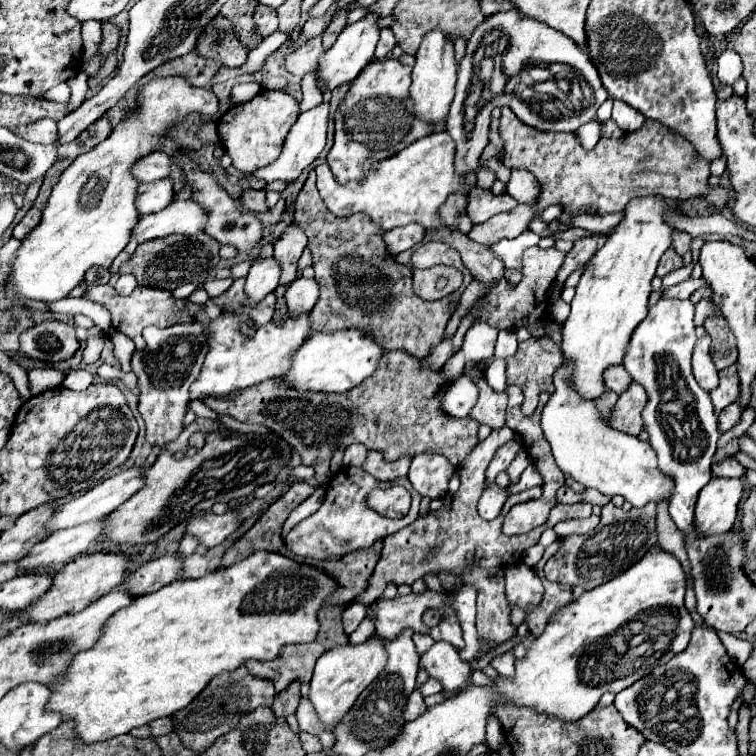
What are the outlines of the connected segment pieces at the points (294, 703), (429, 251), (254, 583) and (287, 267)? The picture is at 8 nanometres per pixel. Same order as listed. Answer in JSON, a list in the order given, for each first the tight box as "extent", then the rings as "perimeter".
[{"extent":[272,682,300,720],"perimeter":[[[294,682],[290,684],[284,692],[278,692],[276,698],[274,698],[274,704],[272,704],[272,712],[278,720],[286,720],[288,716],[296,714],[296,708],[300,704],[300,684]]]},{"extent":[414,242,464,272],"perimeter":[[[428,242],[414,252],[416,268],[432,268],[436,264],[448,264],[448,266],[454,266],[460,272],[464,272],[464,264],[460,260],[458,250],[454,250],[442,242]]]},{"extent":[48,552,338,744],"perimeter":[[[254,552],[252,556],[248,556],[244,562],[238,562],[238,564],[232,564],[228,568],[222,568],[222,570],[216,570],[216,572],[210,572],[202,578],[182,578],[182,580],[174,580],[172,584],[156,590],[156,592],[150,592],[150,594],[142,594],[134,600],[134,604],[130,604],[128,608],[122,608],[120,612],[116,612],[116,616],[112,616],[112,620],[108,620],[108,624],[104,626],[102,630],[102,638],[100,638],[100,644],[96,644],[94,648],[86,650],[86,652],[80,652],[74,656],[66,676],[58,682],[52,682],[50,688],[52,688],[52,698],[48,702],[48,710],[56,710],[56,712],[62,712],[64,718],[72,718],[76,722],[76,734],[86,742],[86,744],[92,744],[92,742],[100,742],[100,740],[108,740],[108,738],[114,738],[114,736],[120,736],[120,734],[128,734],[132,728],[138,728],[142,724],[148,724],[156,718],[164,718],[164,716],[172,716],[174,712],[182,710],[184,706],[188,706],[206,686],[208,682],[218,676],[220,672],[234,672],[234,668],[240,668],[244,666],[246,662],[250,660],[258,660],[258,662],[268,662],[268,660],[274,660],[280,650],[288,644],[310,644],[312,640],[316,640],[316,634],[318,634],[318,612],[324,604],[324,600],[328,596],[332,596],[334,592],[338,590],[338,582],[326,574],[324,570],[320,568],[314,568],[314,566],[304,566],[304,564],[298,564],[282,554],[276,554],[276,552]]]},{"extent":[274,224,308,284],"perimeter":[[[288,224],[282,236],[274,242],[274,256],[282,264],[282,278],[280,284],[288,284],[296,278],[296,262],[306,248],[308,238],[298,224]]]}]

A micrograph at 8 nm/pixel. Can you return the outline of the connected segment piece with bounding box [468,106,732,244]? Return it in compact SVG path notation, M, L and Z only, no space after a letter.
M504 106L500 118L500 138L504 140L506 150L504 166L510 170L524 168L532 172L540 184L540 196L534 204L518 204L514 210L496 214L484 224L474 226L468 236L480 244L490 244L500 238L516 238L528 228L530 220L548 206L560 206L568 214L582 208L596 210L596 214L608 214L622 212L626 202L634 196L660 194L680 200L702 196L710 206L718 208L724 206L732 194L730 186L712 186L708 182L710 164L696 154L696 146L692 142L674 134L656 120L646 120L640 130L618 140L600 138L592 150L586 150L582 148L576 132L536 130L520 122L516 114Z

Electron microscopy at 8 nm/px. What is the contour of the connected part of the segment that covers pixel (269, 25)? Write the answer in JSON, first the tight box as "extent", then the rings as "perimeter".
{"extent":[254,4,278,36],"perimeter":[[[258,4],[256,12],[254,12],[254,24],[256,24],[256,28],[258,28],[258,32],[260,32],[262,36],[272,34],[272,32],[278,28],[276,10],[270,8],[270,6],[262,6],[262,4]]]}

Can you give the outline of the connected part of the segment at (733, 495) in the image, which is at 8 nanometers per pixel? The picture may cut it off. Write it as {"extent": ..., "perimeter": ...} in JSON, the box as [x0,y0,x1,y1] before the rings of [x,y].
{"extent":[694,478,742,534],"perimeter":[[[712,478],[698,494],[694,526],[700,534],[718,534],[734,526],[738,516],[738,504],[742,498],[740,478]]]}

